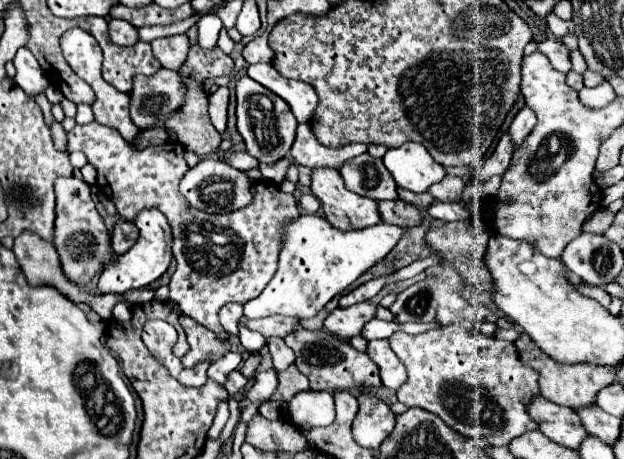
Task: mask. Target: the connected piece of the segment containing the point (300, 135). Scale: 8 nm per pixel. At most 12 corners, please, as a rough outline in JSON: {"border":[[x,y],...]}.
{"border":[[309,123],[297,127],[291,147],[295,163],[339,169],[367,151],[365,143],[327,149]]}

